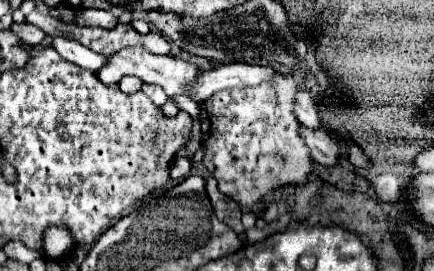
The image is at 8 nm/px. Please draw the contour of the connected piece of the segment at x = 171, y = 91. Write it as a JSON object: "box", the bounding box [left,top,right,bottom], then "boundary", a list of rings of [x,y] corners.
{"box":[98,47,204,97],"boundary":[[[130,47],[130,49],[122,49],[122,51],[116,51],[112,55],[106,57],[106,65],[100,67],[100,73],[98,73],[98,79],[102,83],[118,83],[120,77],[124,75],[136,75],[140,77],[144,83],[156,83],[160,85],[166,95],[186,95],[188,97],[188,89],[192,87],[192,83],[204,73],[204,69],[188,63],[188,61],[182,61],[178,57],[160,57],[160,55],[152,55],[148,53],[144,47]]]}

